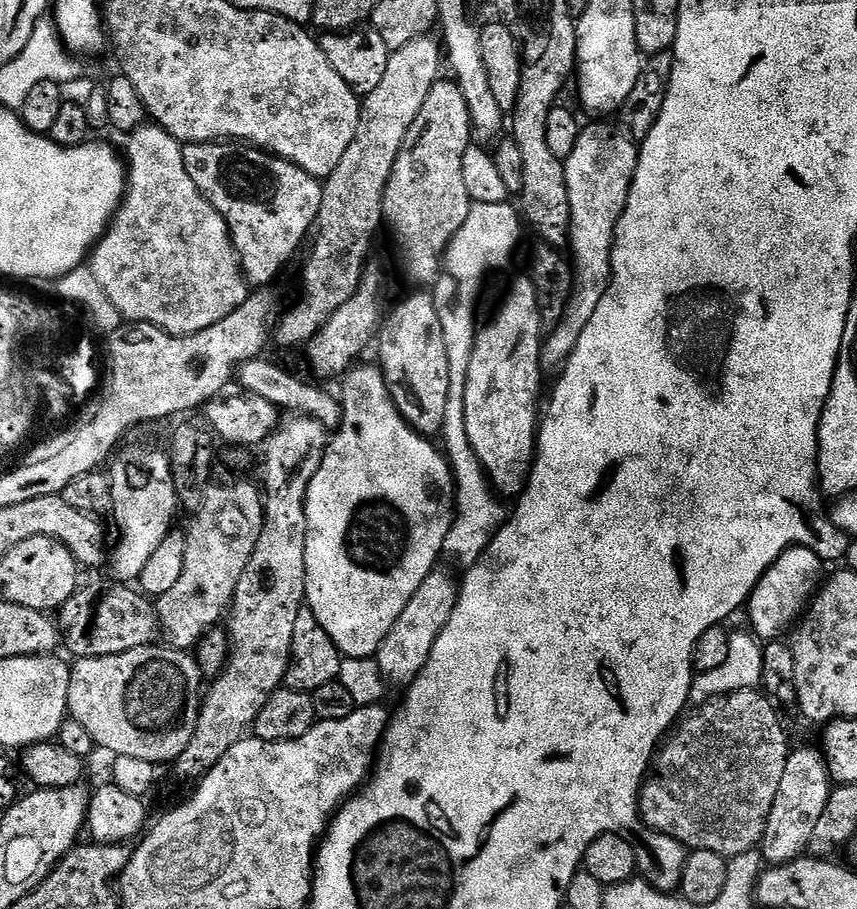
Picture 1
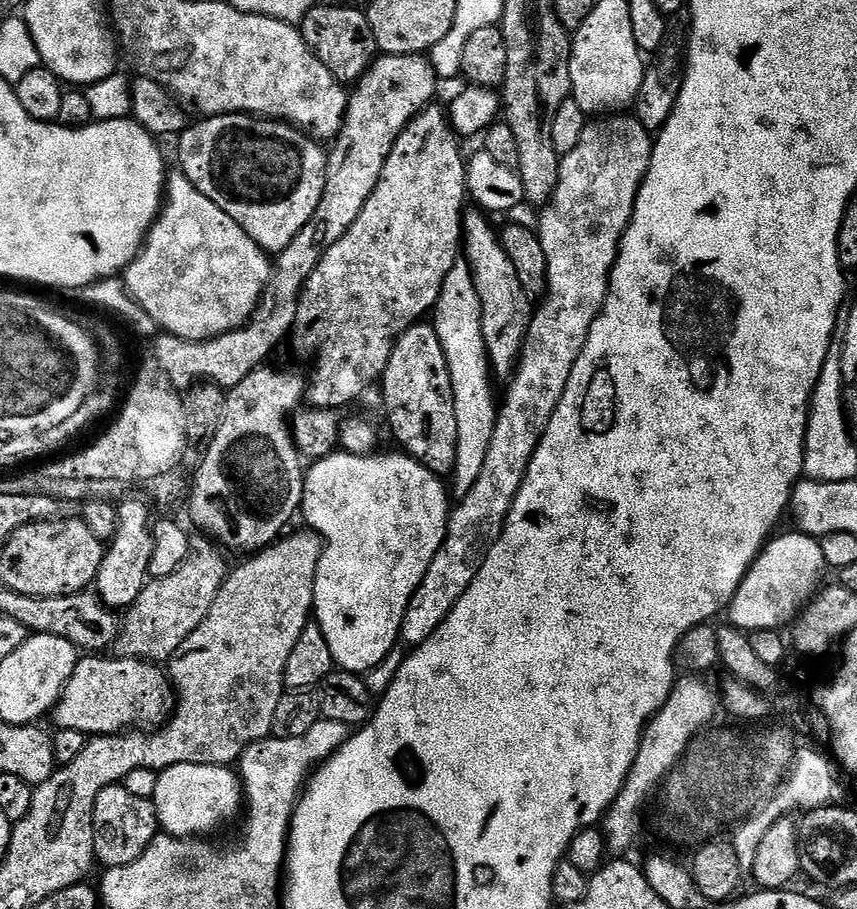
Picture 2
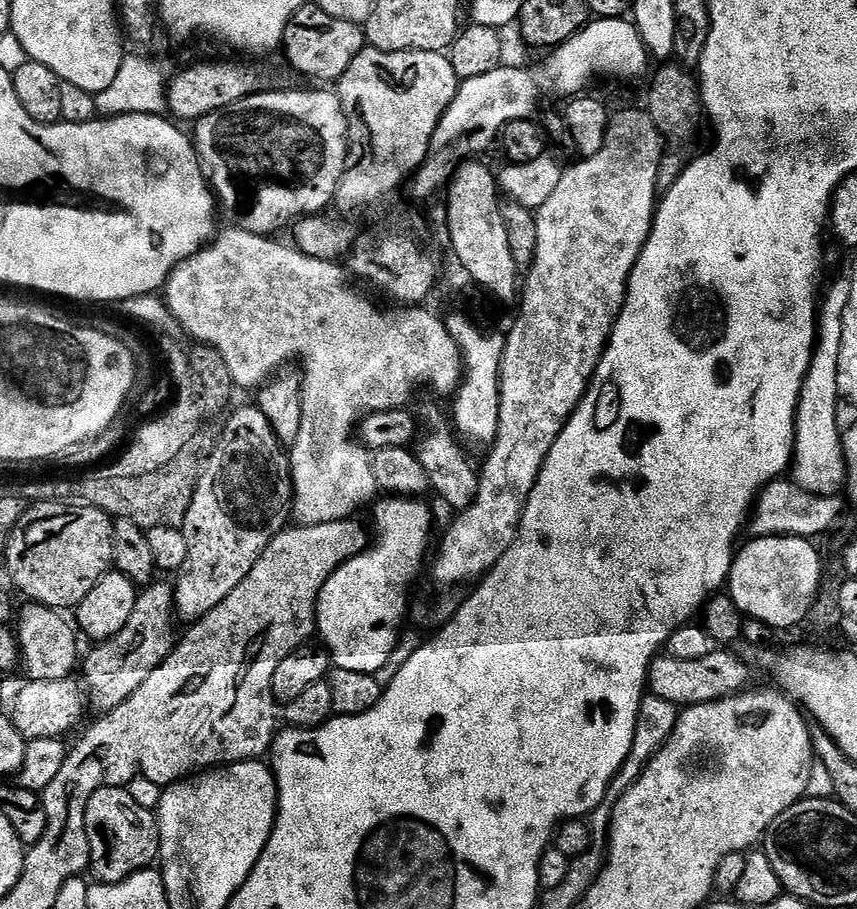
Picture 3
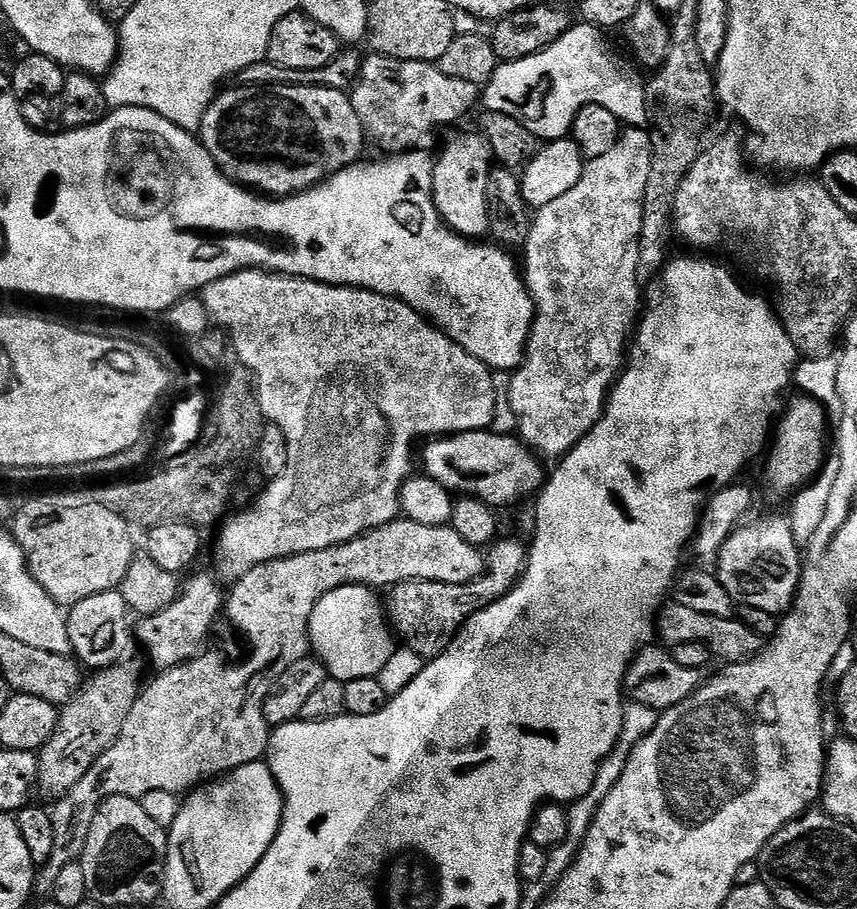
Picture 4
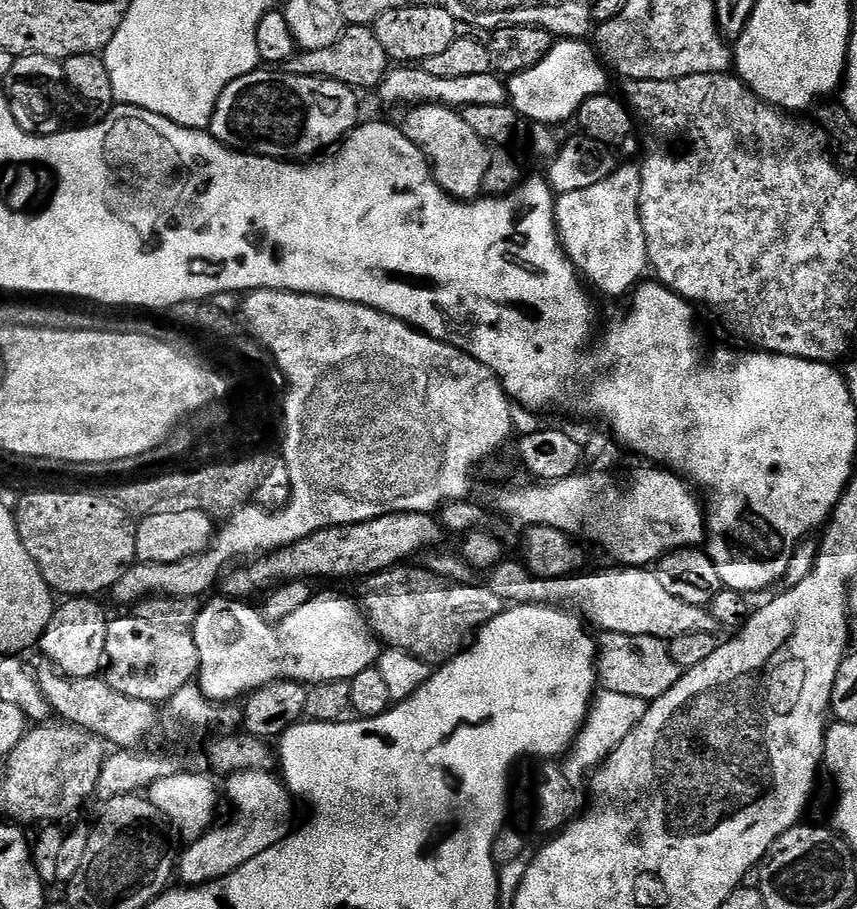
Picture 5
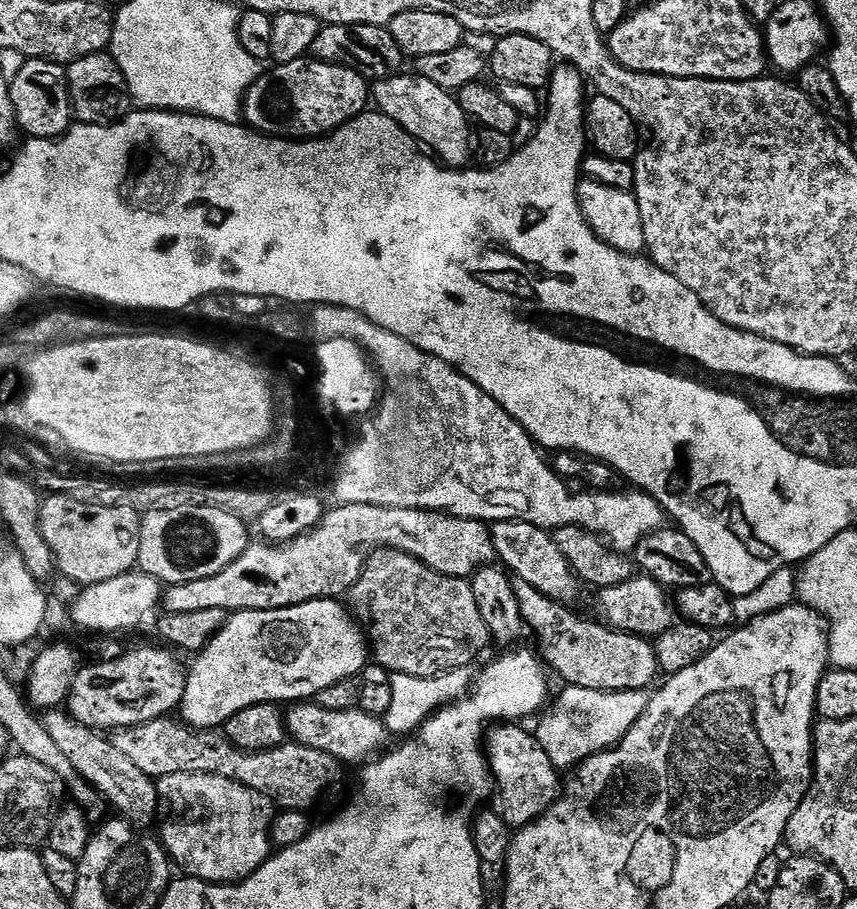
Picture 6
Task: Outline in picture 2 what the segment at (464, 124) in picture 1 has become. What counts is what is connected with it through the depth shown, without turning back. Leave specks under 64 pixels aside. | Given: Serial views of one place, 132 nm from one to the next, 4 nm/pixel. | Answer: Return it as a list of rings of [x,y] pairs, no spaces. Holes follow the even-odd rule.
[[[436,107],[423,108],[408,123],[406,130],[390,150],[390,154],[386,158],[386,166],[382,166],[378,186],[374,186],[366,206],[362,206],[362,214],[358,214],[354,226],[350,226],[350,230],[346,230],[346,234],[342,234],[342,238],[338,238],[338,242],[334,242],[334,246],[330,246],[330,250],[326,250],[326,254],[322,254],[318,266],[312,271],[310,278],[304,284],[304,289],[300,292],[300,305],[290,333],[290,344],[292,340],[292,348],[298,355],[312,356],[312,381],[309,379],[306,384],[306,400],[309,400],[307,403],[313,409],[344,410],[347,404],[354,403],[372,383],[373,387],[383,377],[386,362],[390,360],[392,353],[392,345],[396,343],[396,337],[401,336],[413,324],[423,321],[427,317],[424,315],[427,312],[429,315],[435,309],[438,298],[442,294],[442,282],[446,282],[446,274],[450,274],[452,267],[458,263],[458,257],[462,252],[462,233],[466,211],[464,200],[466,201],[468,190],[468,170],[466,156],[465,153],[460,153],[459,142],[461,143],[461,141],[458,139],[455,129],[452,128],[449,113],[444,108]]]

